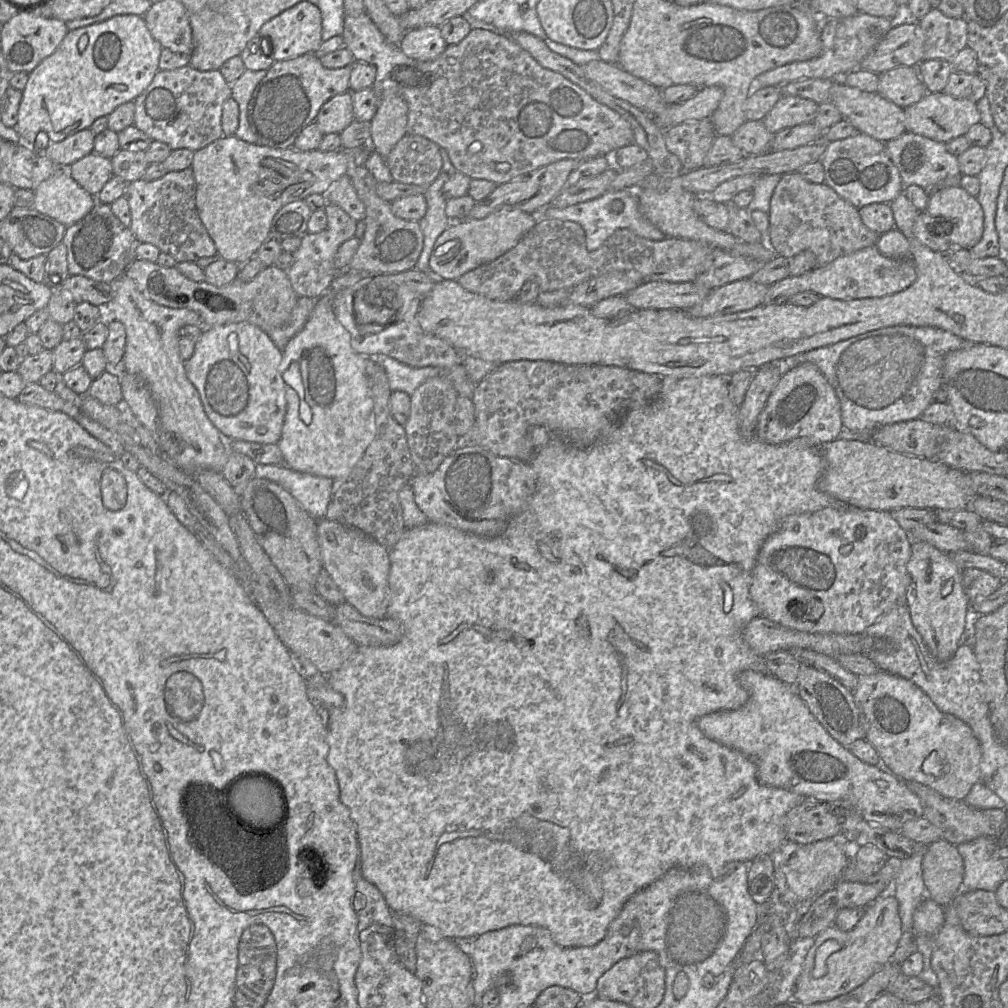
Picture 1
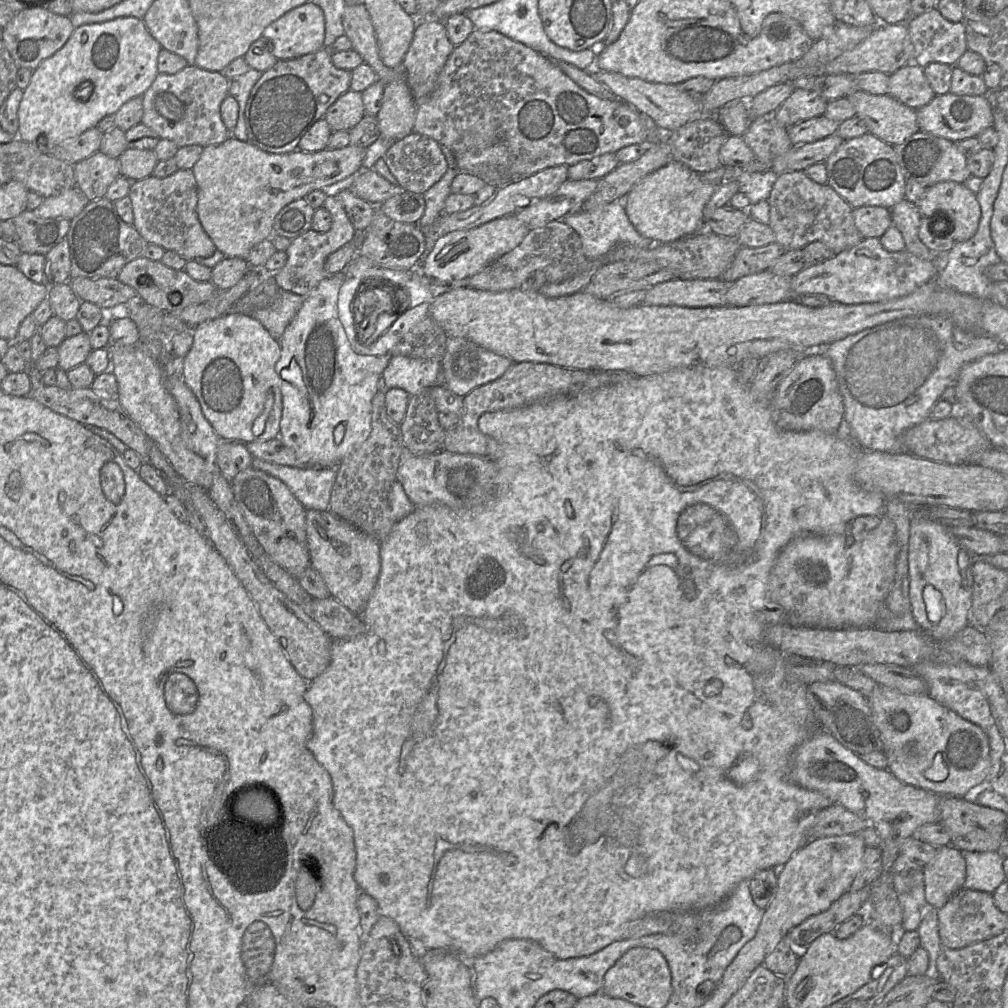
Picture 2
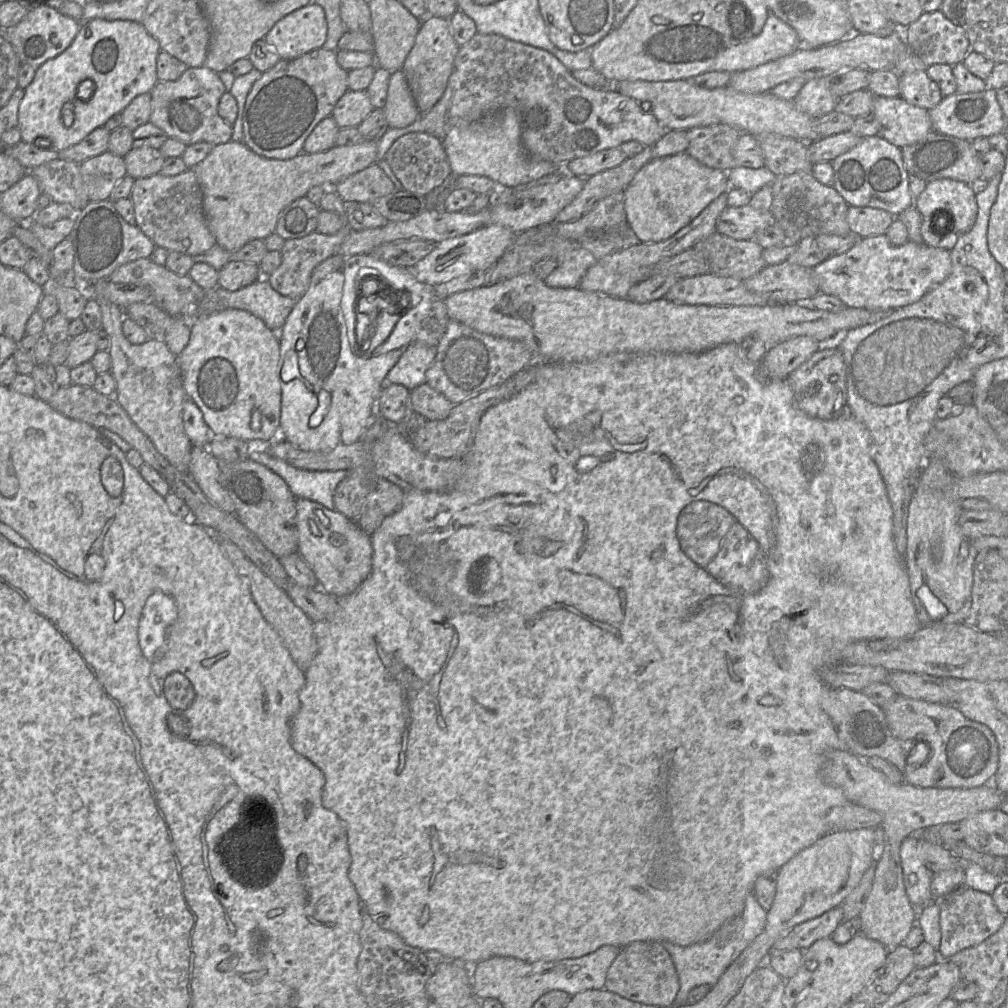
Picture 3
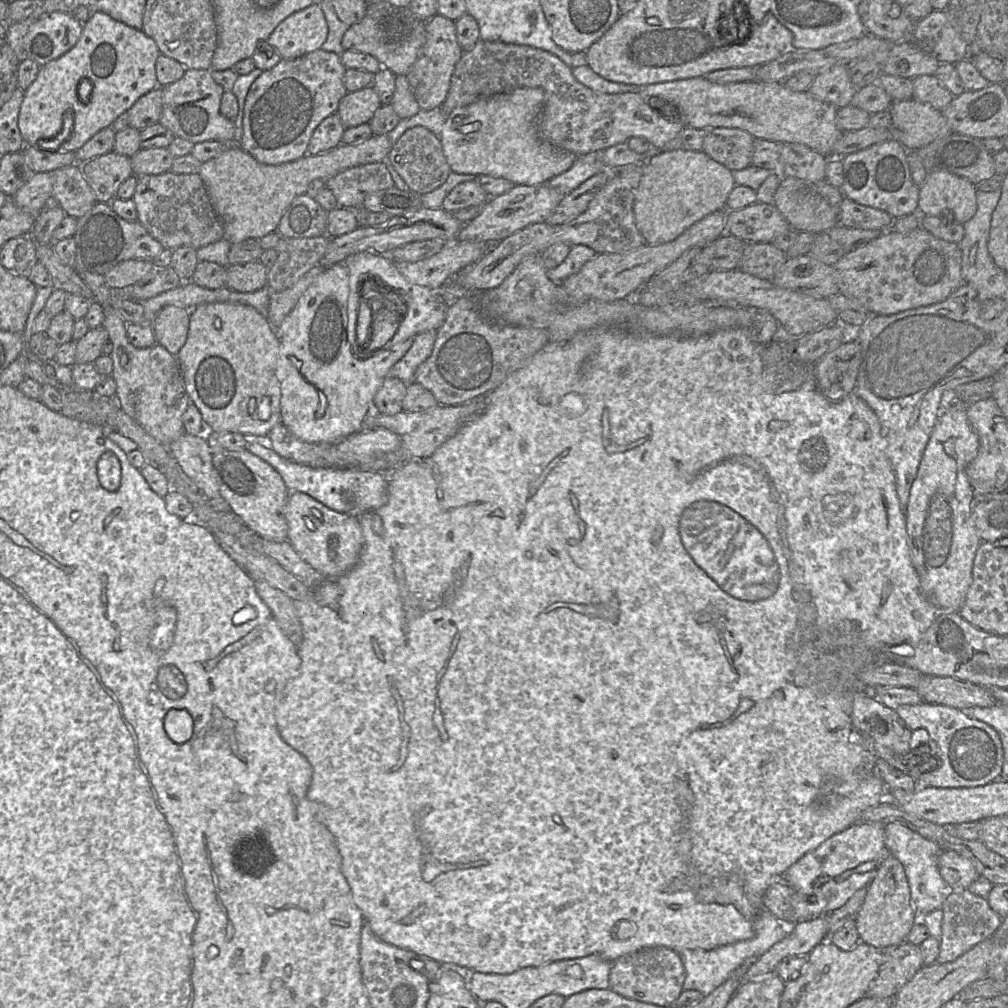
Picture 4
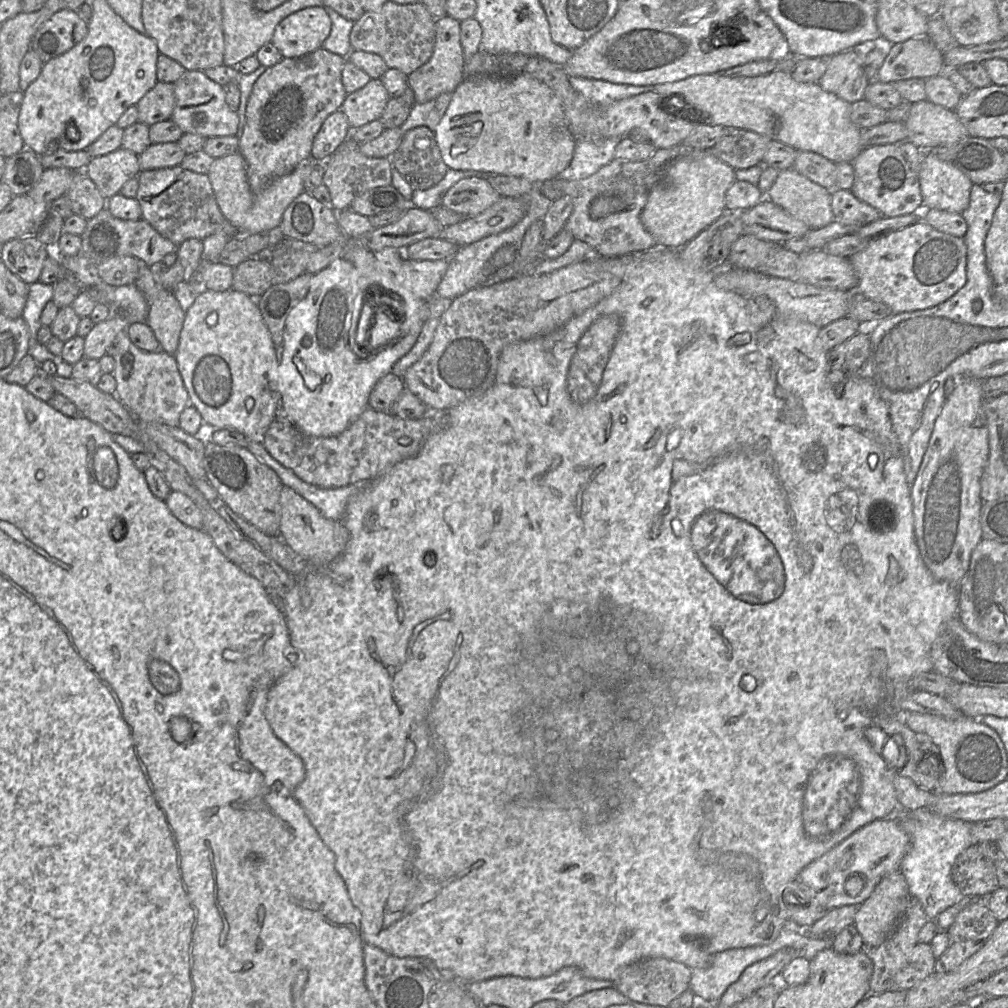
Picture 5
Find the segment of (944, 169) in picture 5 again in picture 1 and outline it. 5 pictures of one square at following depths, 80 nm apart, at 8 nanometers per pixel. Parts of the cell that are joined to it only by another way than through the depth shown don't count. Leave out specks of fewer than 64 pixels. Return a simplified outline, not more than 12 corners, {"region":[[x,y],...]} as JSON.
{"region":[[960,185],[931,193],[924,210],[953,247],[970,249],[984,214]]}

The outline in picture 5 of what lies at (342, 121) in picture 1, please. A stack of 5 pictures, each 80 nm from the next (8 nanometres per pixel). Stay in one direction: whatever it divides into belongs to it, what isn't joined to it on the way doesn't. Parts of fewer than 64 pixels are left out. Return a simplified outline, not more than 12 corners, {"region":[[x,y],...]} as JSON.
{"region":[[380,78],[347,94],[351,128],[380,119],[390,98]]}

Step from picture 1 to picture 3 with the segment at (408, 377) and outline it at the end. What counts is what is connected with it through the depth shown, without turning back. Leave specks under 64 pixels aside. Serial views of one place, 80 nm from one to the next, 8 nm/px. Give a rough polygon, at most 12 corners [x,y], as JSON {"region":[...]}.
{"region":[[411,343],[385,384],[409,391],[425,384],[436,347]]}

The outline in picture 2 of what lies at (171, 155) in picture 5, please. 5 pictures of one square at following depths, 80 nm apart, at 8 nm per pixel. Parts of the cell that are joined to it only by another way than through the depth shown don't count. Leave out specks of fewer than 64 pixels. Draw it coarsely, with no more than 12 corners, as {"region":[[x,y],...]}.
{"region":[[127,148],[119,157],[121,176],[137,181],[152,175],[153,150]]}

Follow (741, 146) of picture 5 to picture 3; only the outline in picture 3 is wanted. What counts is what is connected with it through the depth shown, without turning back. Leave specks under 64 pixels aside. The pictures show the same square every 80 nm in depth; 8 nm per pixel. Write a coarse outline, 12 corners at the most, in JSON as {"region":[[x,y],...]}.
{"region":[[726,124],[686,130],[685,151],[725,172],[741,132]]}

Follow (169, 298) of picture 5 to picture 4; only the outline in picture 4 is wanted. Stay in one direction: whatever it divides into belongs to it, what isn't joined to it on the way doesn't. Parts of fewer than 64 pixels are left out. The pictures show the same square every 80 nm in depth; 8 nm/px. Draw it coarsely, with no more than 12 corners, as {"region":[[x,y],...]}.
{"region":[[163,307],[154,317],[156,343],[177,356],[190,310]]}

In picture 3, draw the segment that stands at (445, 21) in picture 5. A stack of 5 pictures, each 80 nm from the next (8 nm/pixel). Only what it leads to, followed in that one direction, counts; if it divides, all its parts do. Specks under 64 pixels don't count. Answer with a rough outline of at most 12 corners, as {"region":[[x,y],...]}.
{"region":[[426,16],[401,68],[421,114],[444,94],[459,47]]}

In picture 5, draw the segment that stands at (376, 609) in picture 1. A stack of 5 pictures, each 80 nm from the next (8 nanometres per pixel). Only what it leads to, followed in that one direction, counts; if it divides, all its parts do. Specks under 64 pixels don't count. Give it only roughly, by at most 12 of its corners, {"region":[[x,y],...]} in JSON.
{"region":[[284,484],[279,536],[311,563],[329,564],[350,534]]}

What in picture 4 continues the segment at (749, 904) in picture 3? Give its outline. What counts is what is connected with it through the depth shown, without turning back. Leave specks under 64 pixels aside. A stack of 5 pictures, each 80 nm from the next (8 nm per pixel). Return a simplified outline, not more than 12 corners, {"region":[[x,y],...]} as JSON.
{"region":[[763,909],[750,939],[677,952],[683,990],[703,996],[789,933]]}

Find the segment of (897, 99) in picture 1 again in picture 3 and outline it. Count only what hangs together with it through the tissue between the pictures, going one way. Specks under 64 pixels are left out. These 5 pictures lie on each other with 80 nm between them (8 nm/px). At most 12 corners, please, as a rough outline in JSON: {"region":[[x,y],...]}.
{"region":[[921,70],[900,75],[899,97],[925,110],[943,99]]}

